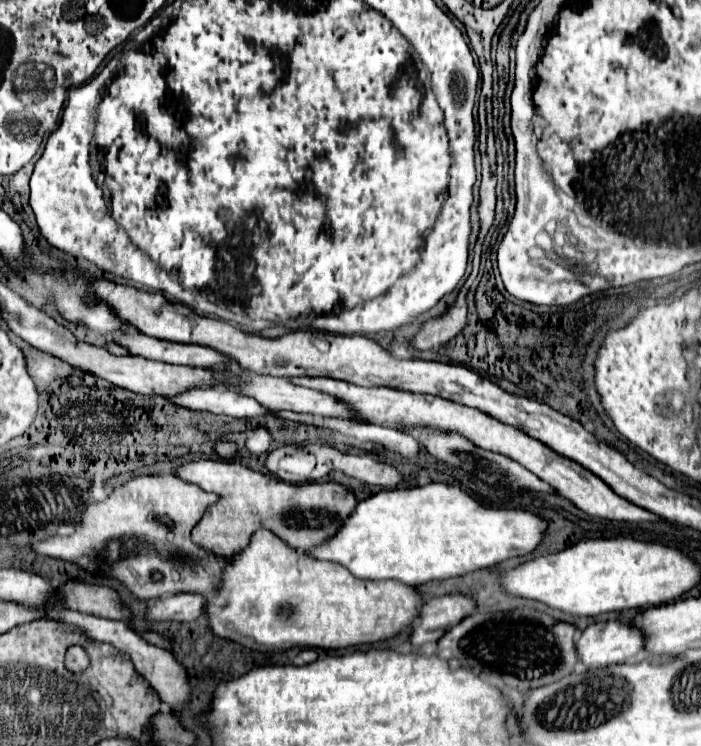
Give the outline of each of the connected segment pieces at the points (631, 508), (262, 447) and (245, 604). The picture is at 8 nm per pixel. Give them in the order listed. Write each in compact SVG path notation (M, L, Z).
M292 378L292 382L298 386L328 392L340 400L344 398L348 404L352 404L356 408L356 412L360 412L360 416L368 416L368 420L372 420L380 426L386 426L386 428L396 428L396 424L400 424L400 426L428 424L430 428L444 428L448 432L460 432L462 436L468 436L468 440L472 440L476 446L492 450L492 452L506 454L508 458L524 464L524 468L534 472L540 480L552 484L562 496L572 500L580 510L584 510L592 518L618 520L618 522L638 522L638 520L642 520L642 522L664 522L656 514L642 510L640 506L620 498L606 482L602 482L598 476L594 476L592 472L588 472L580 464L548 450L548 446L540 444L538 440L528 438L524 432L518 432L516 428L512 428L508 424L502 424L496 418L490 418L490 416L476 412L474 408L464 408L460 404L452 404L452 402L440 400L436 396L400 392L400 390L390 390L390 388L362 388L362 386L342 382L342 380L334 380L334 378Z
M258 428L248 440L246 440L246 450L254 456L262 456L268 452L268 446L270 446L270 434L262 428Z
M258 530L252 534L250 544L232 556L232 560L222 568L220 580L216 584L214 596L208 596L202 608L206 626L214 636L242 644L244 648L268 652L274 648L348 648L358 644L372 644L378 640L392 638L404 626L416 620L420 604L420 594L412 586L396 584L396 580L356 580L346 568L338 564L308 560L308 556L280 544L276 536L268 530Z

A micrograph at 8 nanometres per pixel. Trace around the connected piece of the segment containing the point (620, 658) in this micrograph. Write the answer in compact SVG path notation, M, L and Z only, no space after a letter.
M618 620L596 622L588 626L578 642L576 654L586 668L606 668L642 654L644 644L640 632L632 632L628 624Z

